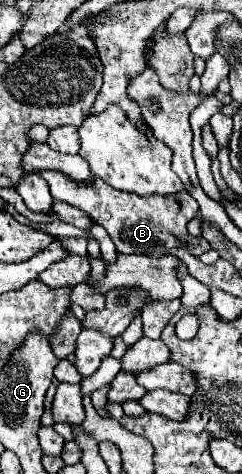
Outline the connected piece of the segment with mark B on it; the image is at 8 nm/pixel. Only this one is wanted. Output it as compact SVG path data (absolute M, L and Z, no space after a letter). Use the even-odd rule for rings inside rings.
M44 170L38 174L48 182L50 194L54 200L62 200L62 202L68 202L70 206L80 208L92 218L92 222L104 226L112 242L116 244L118 252L164 256L170 252L170 248L176 248L176 246L184 248L180 240L188 240L188 250L194 256L200 256L210 250L210 244L204 238L194 238L186 230L186 224L198 214L198 204L196 200L192 200L192 196L188 196L186 190L178 192L176 196L162 196L162 194L136 196L132 192L116 190L100 178L94 178L90 182L76 182L56 170Z

